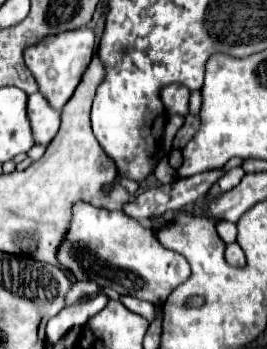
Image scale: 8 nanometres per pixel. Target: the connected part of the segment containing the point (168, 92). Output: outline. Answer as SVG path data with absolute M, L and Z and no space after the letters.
M172 84L172 86L166 86L160 94L166 110L170 114L182 114L186 116L188 114L188 98L190 98L190 90L182 84Z

